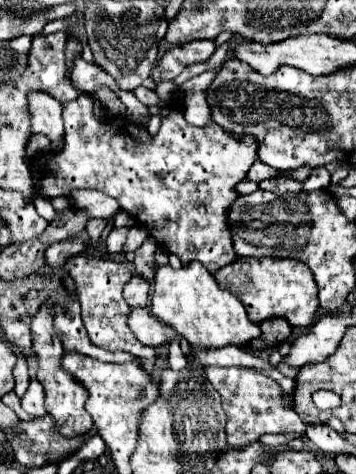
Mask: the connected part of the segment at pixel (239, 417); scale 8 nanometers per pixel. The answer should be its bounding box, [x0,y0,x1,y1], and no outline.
[207,368,307,448]

